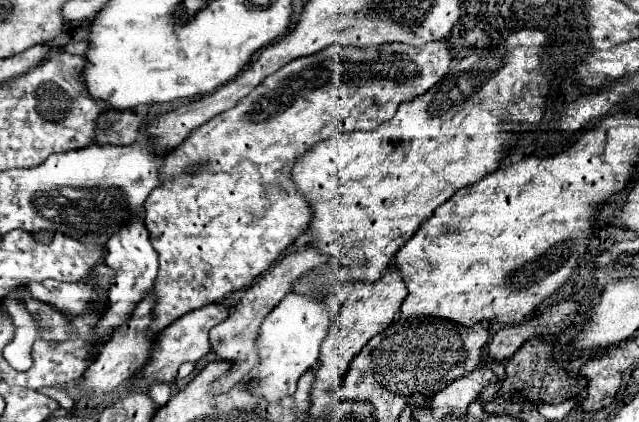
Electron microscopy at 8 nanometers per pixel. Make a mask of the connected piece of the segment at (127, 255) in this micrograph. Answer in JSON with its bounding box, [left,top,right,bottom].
[97,220,159,334]

